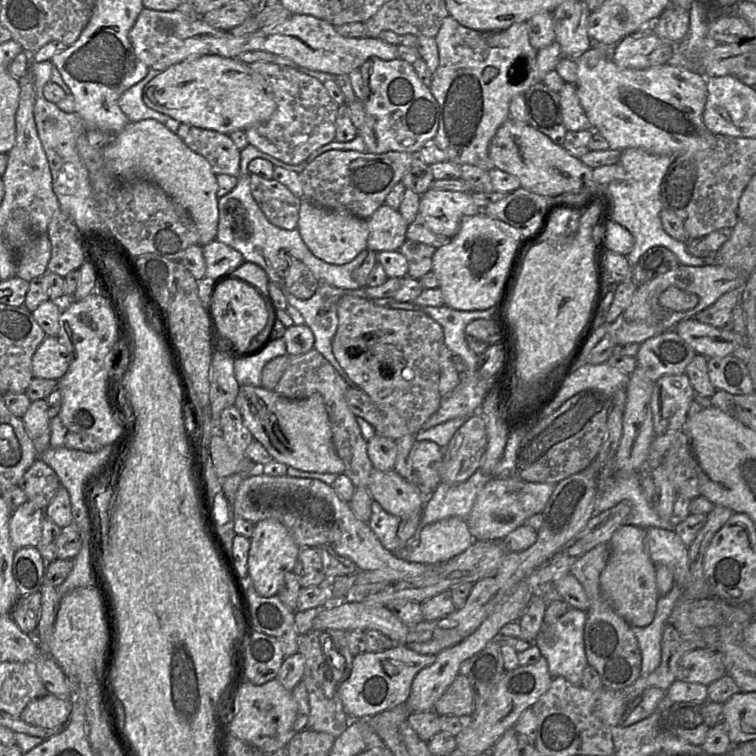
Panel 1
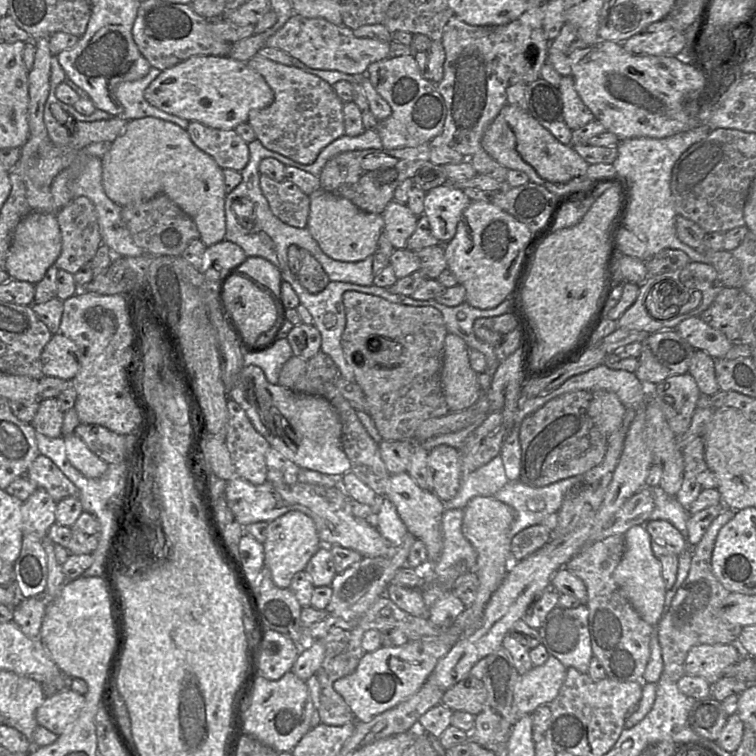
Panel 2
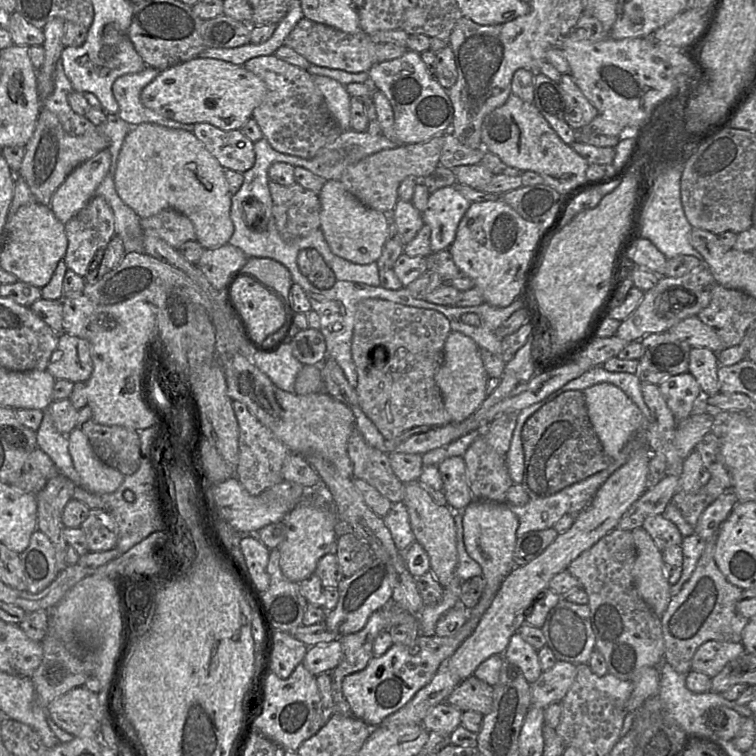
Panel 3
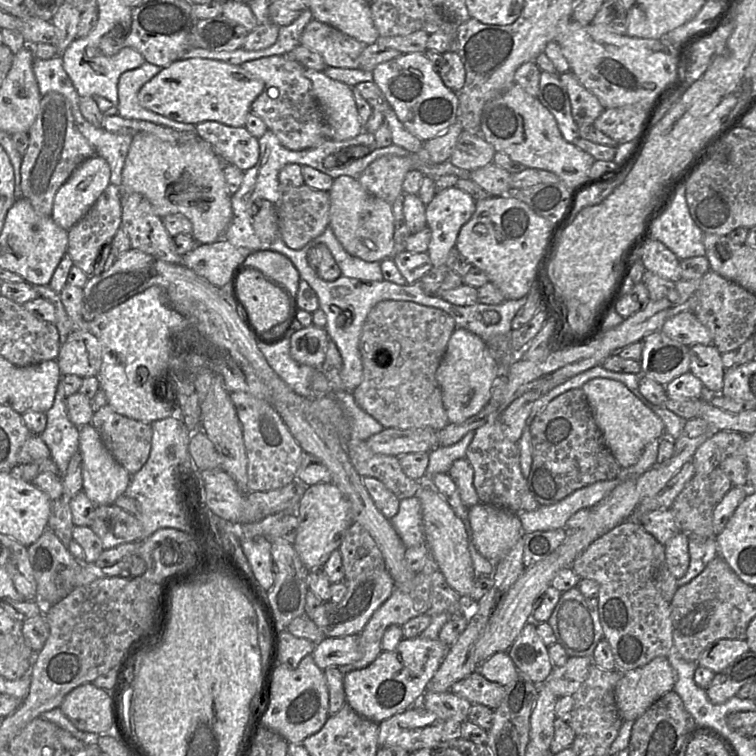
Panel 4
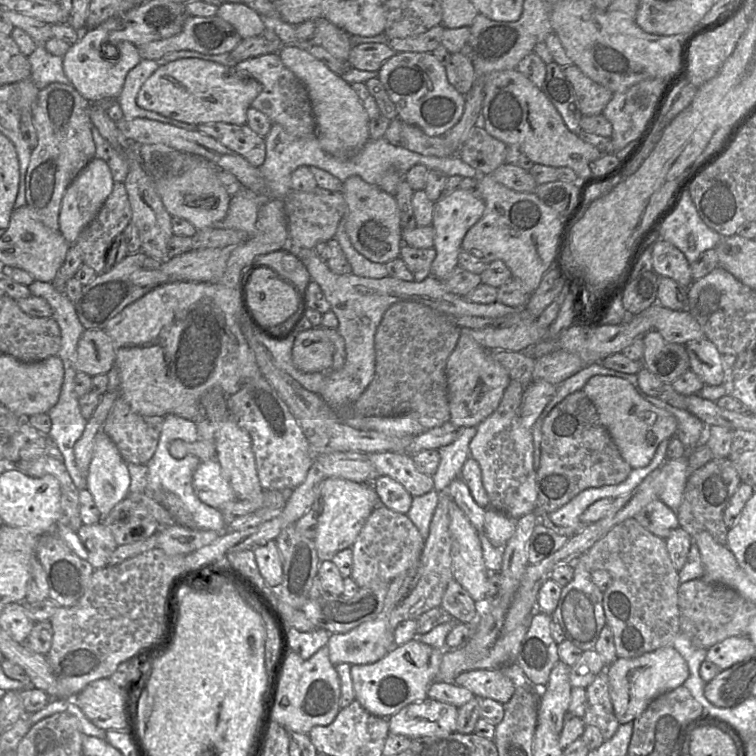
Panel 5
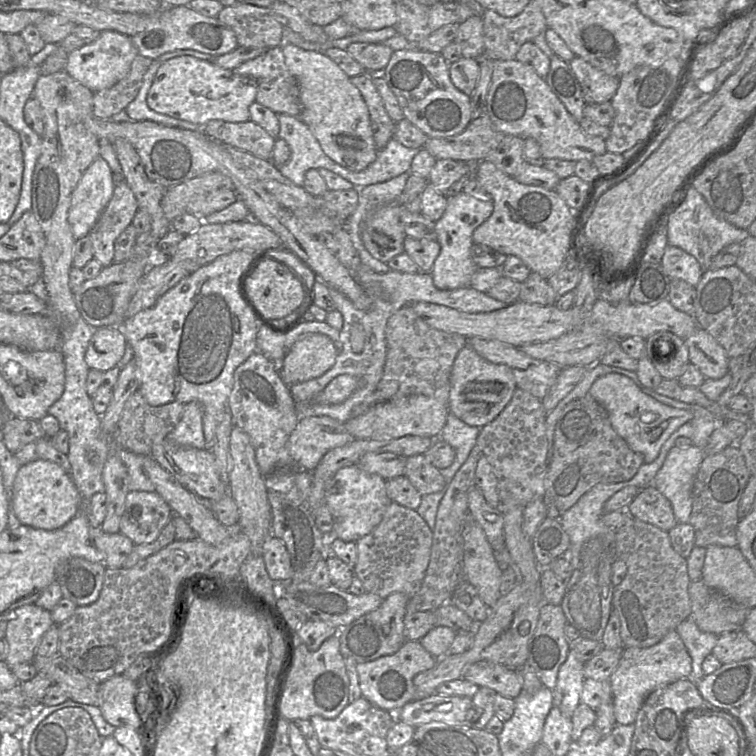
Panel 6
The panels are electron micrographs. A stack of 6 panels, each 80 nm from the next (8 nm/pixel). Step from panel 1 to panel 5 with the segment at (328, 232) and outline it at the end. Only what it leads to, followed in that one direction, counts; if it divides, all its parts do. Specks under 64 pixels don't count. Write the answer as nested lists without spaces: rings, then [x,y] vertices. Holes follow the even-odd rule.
[[[358,176],[343,181],[346,202],[345,229],[352,246],[370,261],[384,263],[398,258],[403,245],[400,215],[395,196],[369,184]]]

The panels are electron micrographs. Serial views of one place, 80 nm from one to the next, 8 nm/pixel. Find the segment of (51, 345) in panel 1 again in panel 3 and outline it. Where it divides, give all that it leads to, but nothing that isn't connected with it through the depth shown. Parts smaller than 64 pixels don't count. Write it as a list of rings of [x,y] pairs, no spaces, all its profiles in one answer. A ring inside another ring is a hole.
[[[60,333],[46,371],[56,380],[73,383],[86,382],[91,376],[93,363],[89,343],[76,336]]]

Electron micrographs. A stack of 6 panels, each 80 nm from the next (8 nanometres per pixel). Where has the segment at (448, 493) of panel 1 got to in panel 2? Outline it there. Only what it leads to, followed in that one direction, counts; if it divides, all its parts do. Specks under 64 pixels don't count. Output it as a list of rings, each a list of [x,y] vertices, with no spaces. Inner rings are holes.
[[[497,456],[479,469],[464,474],[457,494],[452,499],[443,502],[444,508],[464,511],[473,498],[493,496],[508,481],[502,459]]]

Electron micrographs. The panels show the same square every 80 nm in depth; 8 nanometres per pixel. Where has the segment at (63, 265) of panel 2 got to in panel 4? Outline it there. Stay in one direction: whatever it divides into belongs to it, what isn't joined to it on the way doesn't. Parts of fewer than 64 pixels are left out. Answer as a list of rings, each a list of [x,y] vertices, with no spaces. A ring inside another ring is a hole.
[[[109,184],[109,186],[98,197],[89,211],[68,230],[67,254],[71,258],[73,265],[79,267],[88,276],[92,276],[95,263],[105,257],[105,261],[110,253],[110,244],[117,233],[122,228],[122,187]]]

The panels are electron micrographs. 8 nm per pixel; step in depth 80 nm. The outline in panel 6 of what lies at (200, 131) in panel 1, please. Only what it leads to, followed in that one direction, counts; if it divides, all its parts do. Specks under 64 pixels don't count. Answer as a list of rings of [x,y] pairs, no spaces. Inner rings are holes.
[[[250,119],[239,123],[210,121],[199,130],[221,143],[227,143],[264,160],[271,159],[277,139]]]

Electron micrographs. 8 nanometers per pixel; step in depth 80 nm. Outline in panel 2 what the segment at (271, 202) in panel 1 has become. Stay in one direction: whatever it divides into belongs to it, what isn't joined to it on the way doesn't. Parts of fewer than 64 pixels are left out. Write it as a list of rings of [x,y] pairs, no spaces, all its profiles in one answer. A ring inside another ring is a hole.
[[[260,174],[260,188],[273,215],[284,224],[307,227],[310,198],[290,181],[276,182]]]

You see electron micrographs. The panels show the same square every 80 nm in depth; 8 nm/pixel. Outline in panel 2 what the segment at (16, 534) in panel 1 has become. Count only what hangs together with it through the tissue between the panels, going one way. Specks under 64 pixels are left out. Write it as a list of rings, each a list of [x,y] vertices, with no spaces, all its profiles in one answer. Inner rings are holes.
[[[38,488],[25,502],[23,502],[22,531],[23,536],[34,534],[42,539],[56,522],[56,501],[45,489]]]

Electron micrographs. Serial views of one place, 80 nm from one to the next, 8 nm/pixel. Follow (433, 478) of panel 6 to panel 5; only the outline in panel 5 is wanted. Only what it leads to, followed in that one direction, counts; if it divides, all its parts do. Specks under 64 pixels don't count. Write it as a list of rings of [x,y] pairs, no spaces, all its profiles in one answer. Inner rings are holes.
[[[372,452],[367,453],[367,457],[380,476],[388,476],[398,481],[412,496],[426,494],[434,488],[432,475],[421,473],[410,454]]]

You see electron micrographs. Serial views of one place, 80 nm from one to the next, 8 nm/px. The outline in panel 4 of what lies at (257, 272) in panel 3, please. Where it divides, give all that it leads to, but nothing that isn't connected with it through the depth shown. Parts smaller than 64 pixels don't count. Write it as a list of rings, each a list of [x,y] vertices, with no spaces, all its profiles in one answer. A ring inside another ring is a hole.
[[[273,251],[252,252],[246,257],[243,265],[247,269],[260,271],[272,281],[283,285],[287,296],[296,299],[301,278],[286,256]]]

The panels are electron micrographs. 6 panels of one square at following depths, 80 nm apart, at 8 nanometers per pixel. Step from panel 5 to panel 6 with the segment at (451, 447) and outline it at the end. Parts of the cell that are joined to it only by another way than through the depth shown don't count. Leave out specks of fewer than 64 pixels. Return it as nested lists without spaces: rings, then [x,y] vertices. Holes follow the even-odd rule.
[[[448,411],[446,422],[439,433],[439,437],[446,441],[455,452],[453,463],[441,470],[446,484],[454,477],[458,469],[466,461],[470,451],[476,444],[480,428],[470,426]]]

